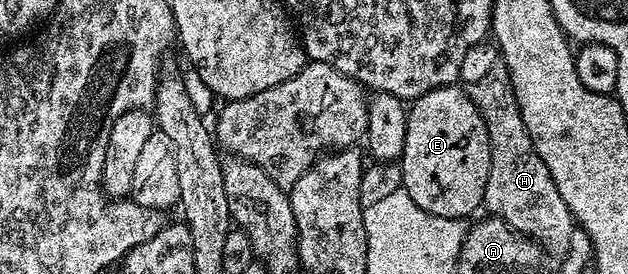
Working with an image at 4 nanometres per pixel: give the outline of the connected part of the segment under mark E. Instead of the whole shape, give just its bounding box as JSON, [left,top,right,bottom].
[400,85,490,219]

